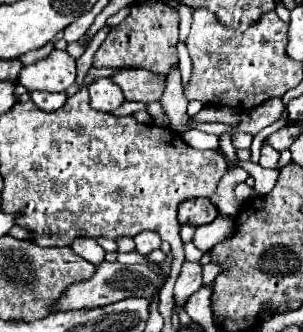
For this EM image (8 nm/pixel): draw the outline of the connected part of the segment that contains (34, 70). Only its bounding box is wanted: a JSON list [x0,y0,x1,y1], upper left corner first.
[17,49,75,91]

